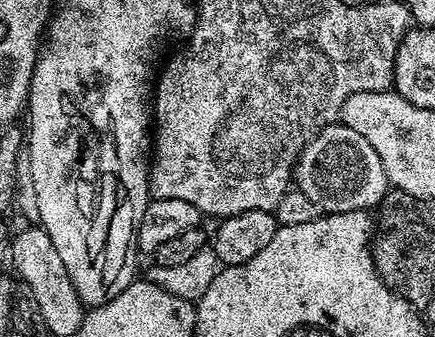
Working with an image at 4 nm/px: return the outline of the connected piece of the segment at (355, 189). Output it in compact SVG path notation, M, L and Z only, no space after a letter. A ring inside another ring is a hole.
M340 123L319 130L305 144L295 166L295 185L311 203L320 207L322 214L372 210L391 189L379 151L359 131Z

